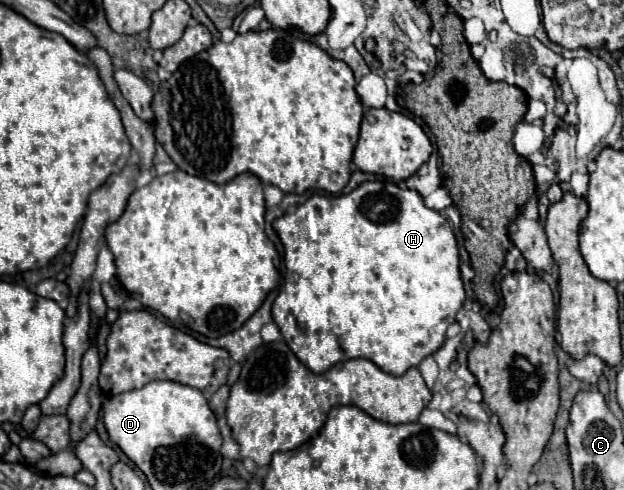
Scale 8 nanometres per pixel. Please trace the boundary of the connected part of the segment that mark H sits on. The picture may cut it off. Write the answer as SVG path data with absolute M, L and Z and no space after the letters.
M366 181L360 187L356 187L348 195L320 195L314 193L306 203L302 203L294 213L286 213L274 221L274 229L284 243L284 263L286 263L286 279L284 279L284 289L276 297L272 305L272 317L278 329L282 331L288 347L294 351L294 355L312 371L312 373L324 373L332 365L346 361L346 359L370 359L376 363L382 371L390 375L404 375L410 367L420 365L420 361L440 349L440 345L446 339L446 329L450 323L456 321L456 313L464 303L464 285L460 269L458 269L458 245L456 237L450 229L448 219L434 211L428 209L418 195L418 191L412 189L400 189L392 181Z

